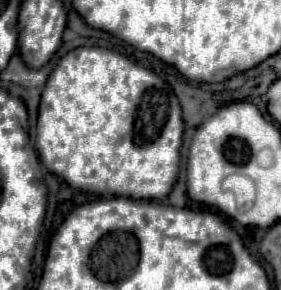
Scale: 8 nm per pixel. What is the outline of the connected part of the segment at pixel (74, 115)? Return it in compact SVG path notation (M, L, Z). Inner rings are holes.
M92 46L92 48L70 50L66 56L60 58L56 68L52 70L40 99L36 150L42 164L50 172L54 172L56 176L64 178L76 190L82 190L82 192L97 196L126 196L126 198L132 198L132 200L154 200L158 196L166 198L170 194L174 182L176 182L178 168L180 168L180 147L182 146L183 134L184 120L182 120L182 110L180 110L180 104L178 104L178 98L174 96L174 90L160 76L156 76L152 70L145 68L127 56L118 54L115 50Z

